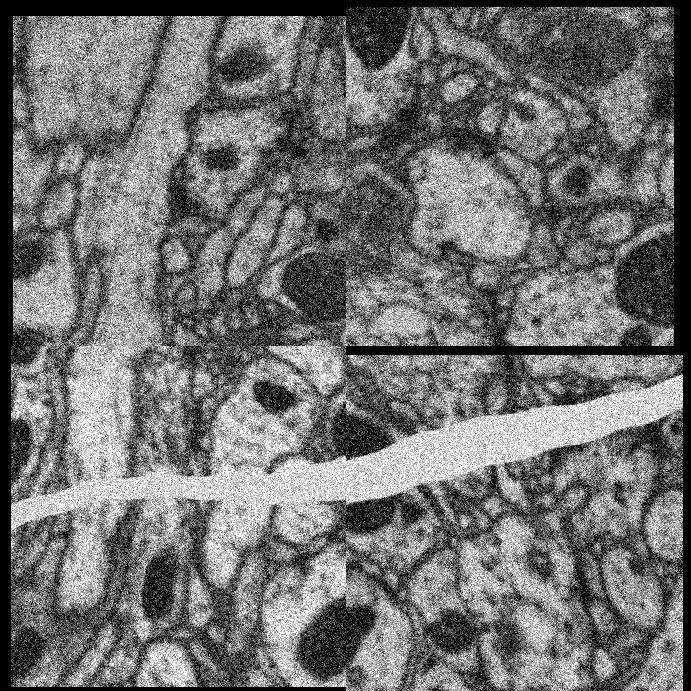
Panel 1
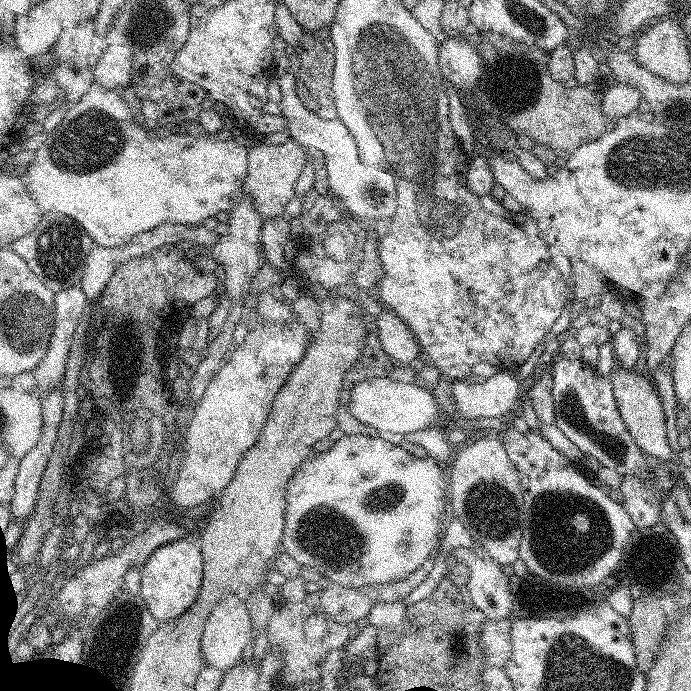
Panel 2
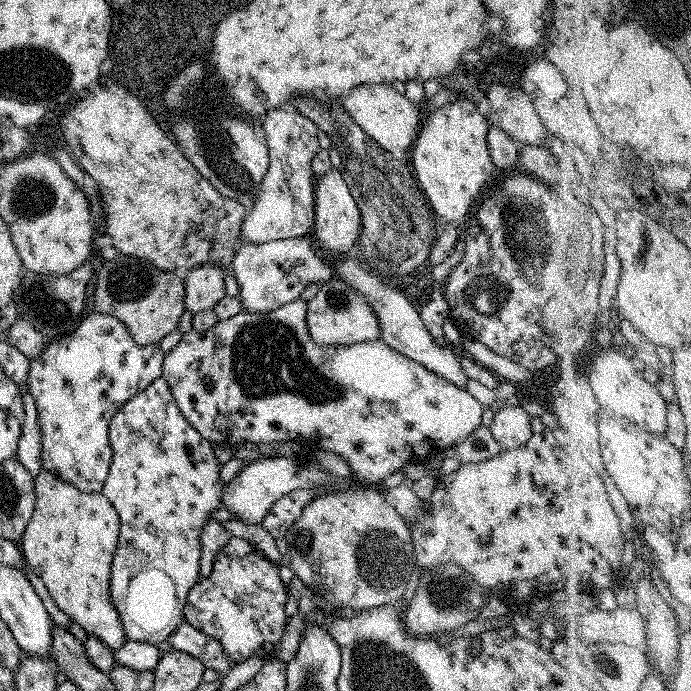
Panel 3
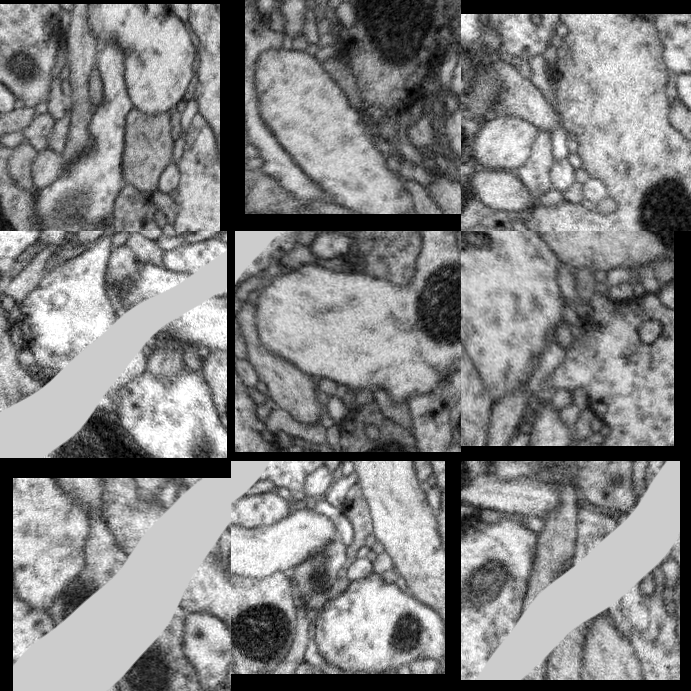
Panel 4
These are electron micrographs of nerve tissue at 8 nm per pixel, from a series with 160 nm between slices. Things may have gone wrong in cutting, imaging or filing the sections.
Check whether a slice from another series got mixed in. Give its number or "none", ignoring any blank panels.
3

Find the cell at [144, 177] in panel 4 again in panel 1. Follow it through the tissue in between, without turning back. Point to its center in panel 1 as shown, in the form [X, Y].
[335, 119]

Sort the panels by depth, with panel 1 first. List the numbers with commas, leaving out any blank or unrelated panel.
1, 2, 4

